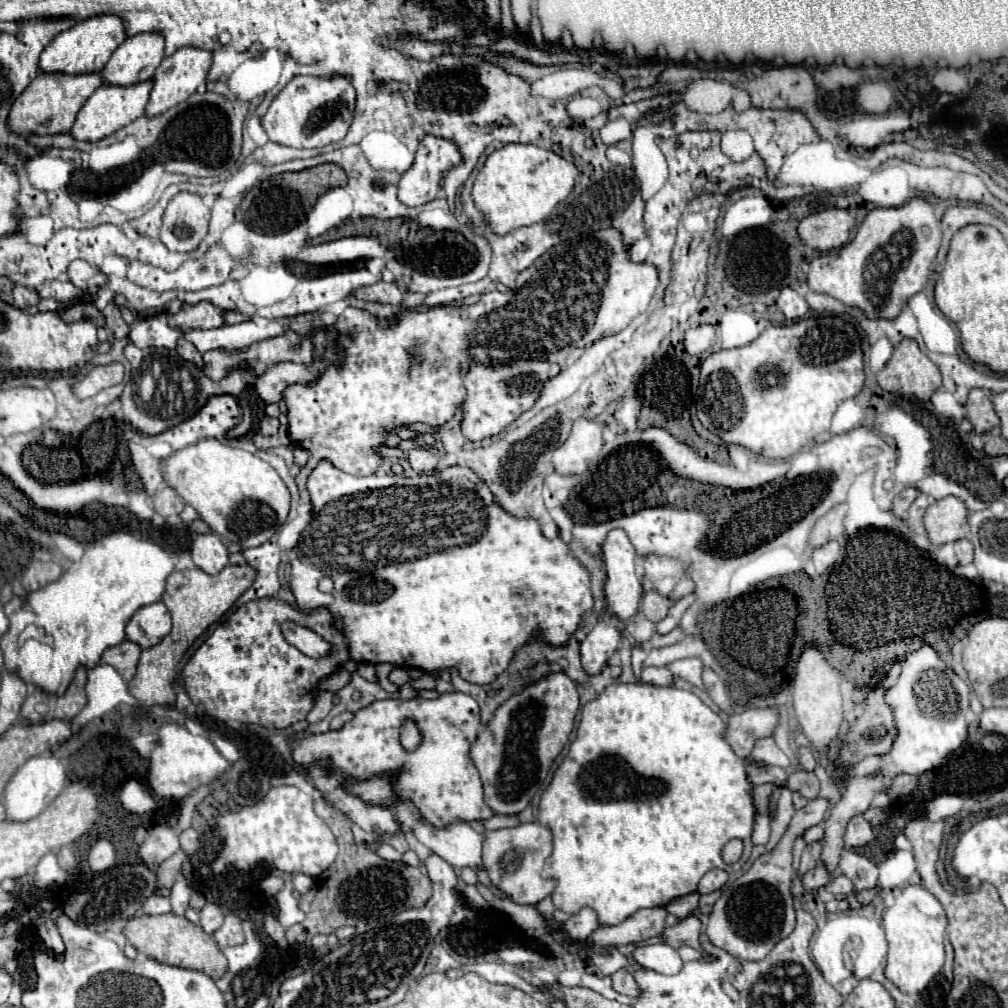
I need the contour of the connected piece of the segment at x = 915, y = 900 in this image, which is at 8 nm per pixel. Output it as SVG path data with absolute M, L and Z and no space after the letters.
M908 886L896 896L894 904L884 912L882 918L890 946L888 964L884 970L886 978L904 994L918 994L926 990L930 980L944 966L944 930L948 920L942 904L924 886Z

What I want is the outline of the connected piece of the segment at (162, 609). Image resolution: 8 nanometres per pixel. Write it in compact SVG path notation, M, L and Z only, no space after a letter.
M162 602L142 606L126 622L126 638L136 642L140 648L156 646L172 628L170 612Z

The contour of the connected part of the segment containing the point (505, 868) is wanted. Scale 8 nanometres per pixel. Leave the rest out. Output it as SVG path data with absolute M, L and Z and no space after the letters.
M538 822L520 824L514 828L502 830L486 830L484 832L484 848L482 848L482 864L490 876L492 886L502 890L512 902L524 906L536 906L540 900L552 894L556 882L542 878L542 868L546 858L552 852L552 834L548 828Z

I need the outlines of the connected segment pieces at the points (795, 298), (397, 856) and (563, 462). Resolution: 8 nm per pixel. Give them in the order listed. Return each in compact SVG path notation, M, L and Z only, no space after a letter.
M784 288L784 290L780 292L776 304L778 304L778 308L784 312L786 320L790 320L790 322L802 320L802 318L810 316L810 308L808 308L806 300L804 300L800 294L796 294L792 288Z
M380 844L378 848L376 848L376 854L380 856L380 858L384 858L384 860L402 860L402 854L400 852L396 852L392 846L388 846L388 844Z
M576 420L568 440L554 450L554 468L560 476L584 474L602 448L602 428L594 420Z

